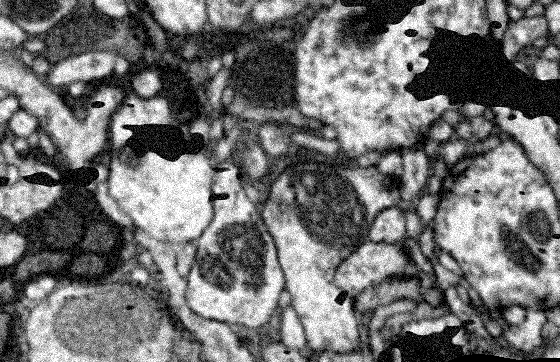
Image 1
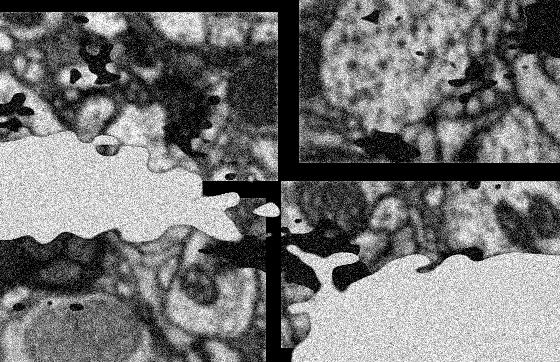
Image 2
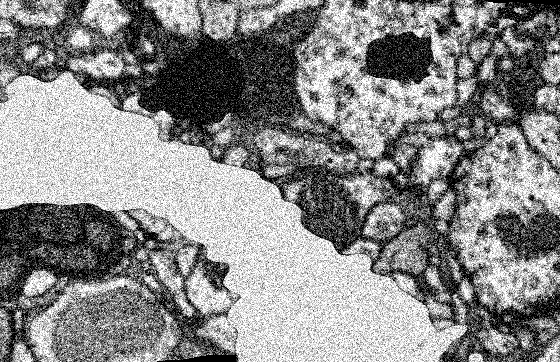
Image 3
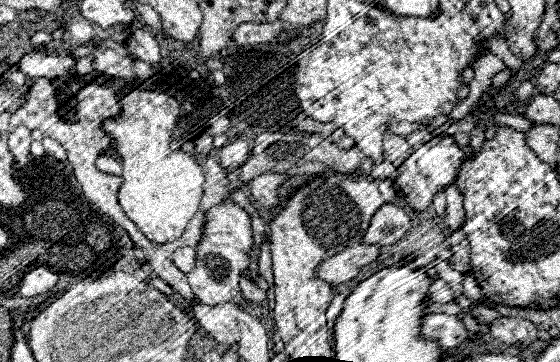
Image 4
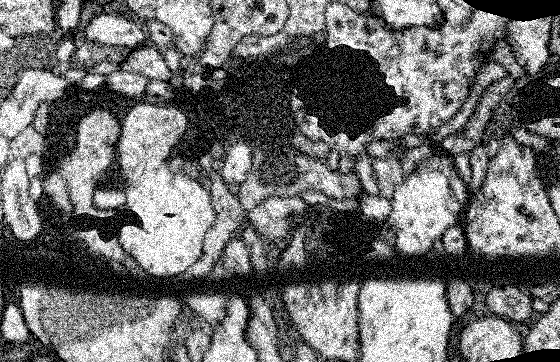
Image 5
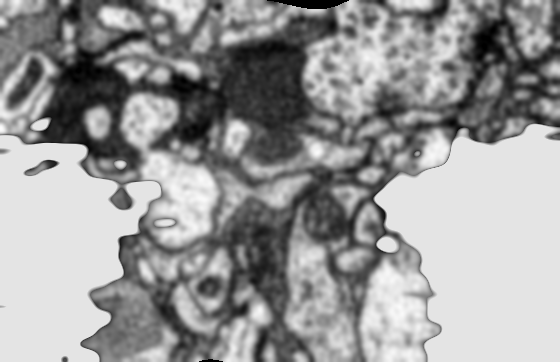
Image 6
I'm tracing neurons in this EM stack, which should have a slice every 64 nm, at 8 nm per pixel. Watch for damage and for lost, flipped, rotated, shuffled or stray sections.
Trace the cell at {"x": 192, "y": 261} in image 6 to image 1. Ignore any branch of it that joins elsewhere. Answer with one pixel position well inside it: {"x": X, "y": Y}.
{"x": 184, "y": 260}

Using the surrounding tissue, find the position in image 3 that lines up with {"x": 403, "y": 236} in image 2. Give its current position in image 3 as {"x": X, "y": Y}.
{"x": 401, "y": 244}

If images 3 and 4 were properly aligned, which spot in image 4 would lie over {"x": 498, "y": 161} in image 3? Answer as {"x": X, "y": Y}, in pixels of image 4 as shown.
{"x": 496, "y": 166}

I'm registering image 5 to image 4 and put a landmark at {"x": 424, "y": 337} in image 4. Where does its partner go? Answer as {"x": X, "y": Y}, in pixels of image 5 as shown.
{"x": 439, "y": 302}

